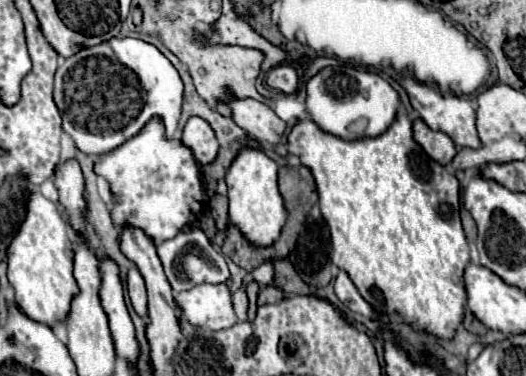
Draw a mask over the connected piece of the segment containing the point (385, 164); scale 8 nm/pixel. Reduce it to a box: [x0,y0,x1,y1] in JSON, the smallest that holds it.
[286,113,470,339]

